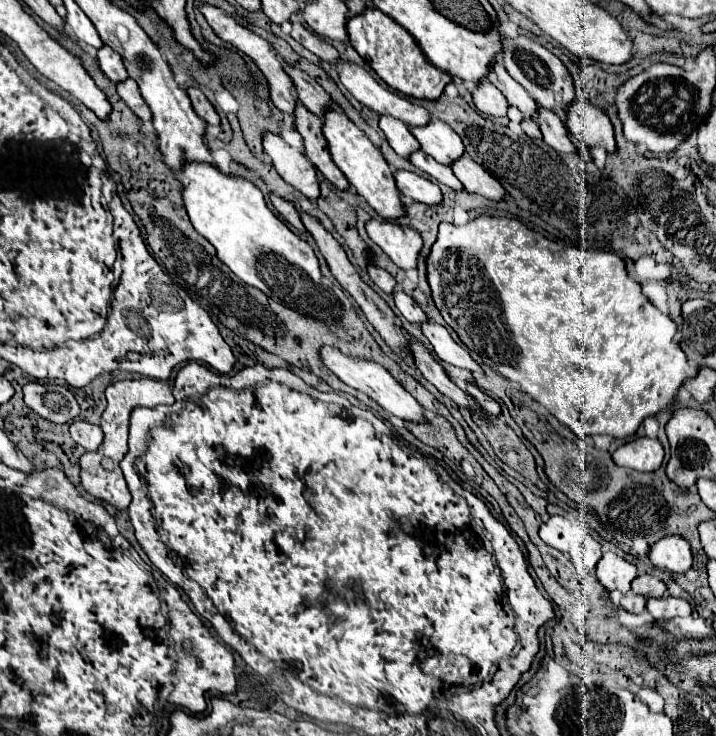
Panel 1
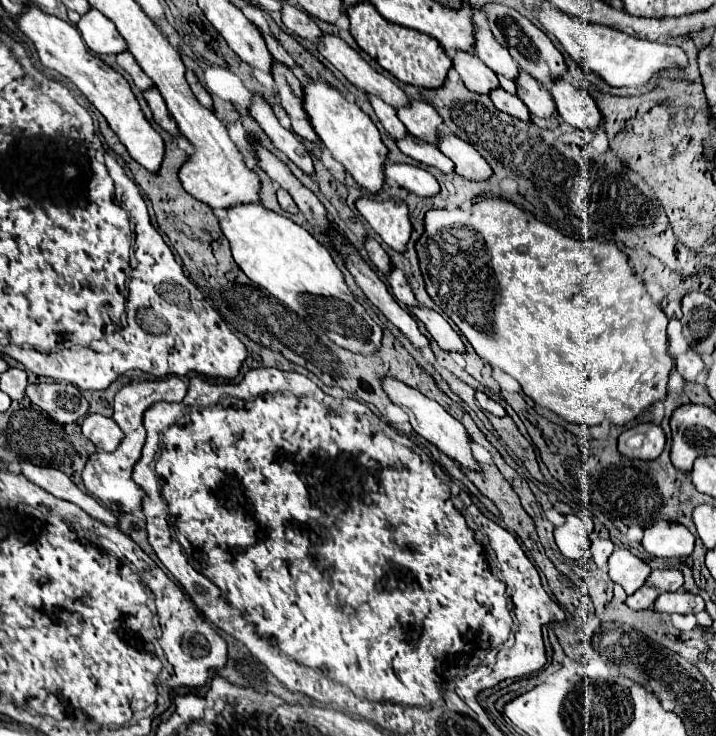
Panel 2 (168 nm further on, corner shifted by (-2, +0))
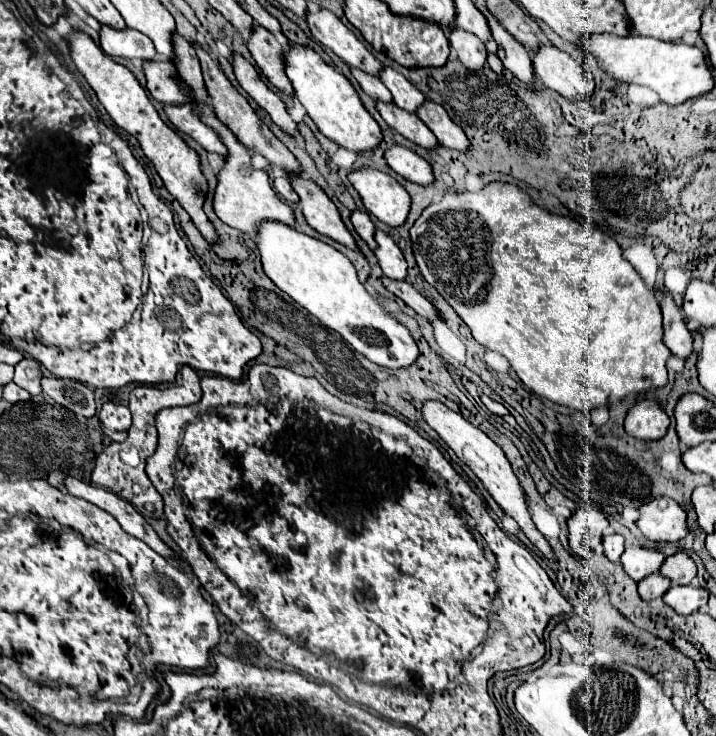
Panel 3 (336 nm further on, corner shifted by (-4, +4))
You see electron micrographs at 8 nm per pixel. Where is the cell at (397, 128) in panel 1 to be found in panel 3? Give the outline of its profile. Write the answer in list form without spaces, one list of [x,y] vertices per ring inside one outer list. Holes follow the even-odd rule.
[[[351,70],[353,72],[353,78],[357,78],[359,86],[363,88],[363,92],[367,96],[371,96],[373,100],[379,100],[379,102],[385,102],[385,104],[393,104],[393,96],[391,92],[383,86],[383,82],[371,74],[365,74],[363,70]]]

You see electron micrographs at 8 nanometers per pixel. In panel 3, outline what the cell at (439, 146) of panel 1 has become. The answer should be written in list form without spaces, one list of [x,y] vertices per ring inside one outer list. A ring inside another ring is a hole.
[[[383,68],[381,72],[381,82],[389,88],[389,92],[393,94],[393,100],[399,108],[407,110],[407,112],[417,112],[419,106],[423,106],[427,102],[427,98],[423,96],[421,90],[417,90],[407,78],[403,78],[399,72],[395,72],[393,68]]]

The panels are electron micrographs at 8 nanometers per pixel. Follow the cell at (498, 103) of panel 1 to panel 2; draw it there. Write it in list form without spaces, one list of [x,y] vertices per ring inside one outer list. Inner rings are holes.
[[[455,52],[453,68],[459,72],[463,84],[471,92],[489,94],[493,88],[499,86],[499,80],[493,70],[489,70],[473,52]]]

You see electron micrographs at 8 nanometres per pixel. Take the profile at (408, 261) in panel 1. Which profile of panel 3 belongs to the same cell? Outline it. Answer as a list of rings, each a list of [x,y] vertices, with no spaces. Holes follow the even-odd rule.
[[[363,168],[351,172],[349,182],[359,192],[369,214],[375,214],[391,228],[405,224],[411,206],[411,196],[393,176],[373,168]]]

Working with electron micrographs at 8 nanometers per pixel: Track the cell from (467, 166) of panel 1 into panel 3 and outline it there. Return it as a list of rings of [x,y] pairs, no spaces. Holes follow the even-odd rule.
[[[427,102],[417,110],[417,116],[425,122],[425,126],[437,136],[439,144],[457,152],[465,152],[471,148],[471,142],[465,138],[463,130],[449,118],[443,106],[435,102]]]

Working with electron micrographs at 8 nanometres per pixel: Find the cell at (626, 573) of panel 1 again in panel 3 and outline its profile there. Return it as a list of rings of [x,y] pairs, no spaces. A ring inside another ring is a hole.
[[[627,546],[621,556],[621,566],[635,582],[639,582],[645,576],[657,572],[661,568],[663,560],[665,560],[665,556],[657,550],[649,550],[649,548],[641,548],[641,546]]]

